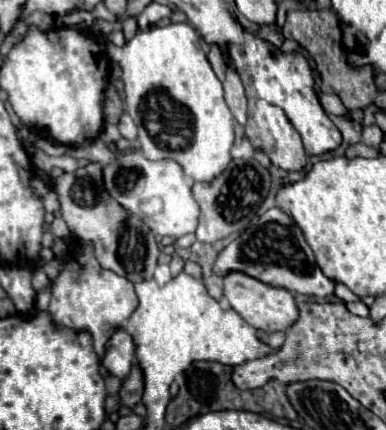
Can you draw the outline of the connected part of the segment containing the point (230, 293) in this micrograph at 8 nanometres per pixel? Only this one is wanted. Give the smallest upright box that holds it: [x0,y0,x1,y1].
[223,272,299,334]

